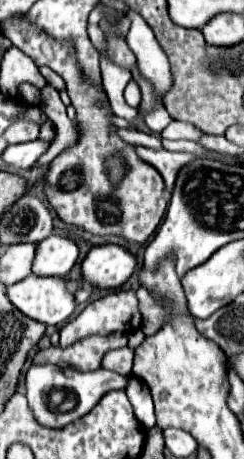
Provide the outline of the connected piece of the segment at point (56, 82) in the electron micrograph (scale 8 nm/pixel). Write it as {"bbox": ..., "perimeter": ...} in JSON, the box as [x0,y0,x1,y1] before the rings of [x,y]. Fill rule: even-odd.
{"bbox":[39,66,65,90],"perimeter":[[[42,66],[39,68],[39,70],[42,76],[45,78],[46,82],[49,82],[53,88],[57,88],[57,90],[59,90],[59,88],[63,88],[63,86],[65,86],[63,78],[61,78],[57,72],[53,72],[51,68]]]}

